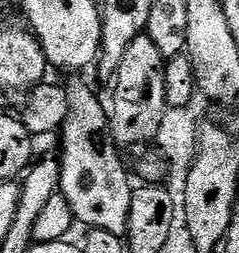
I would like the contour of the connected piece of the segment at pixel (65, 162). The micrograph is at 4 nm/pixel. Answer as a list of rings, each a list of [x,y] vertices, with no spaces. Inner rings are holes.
[[[86,86],[69,87],[68,116],[60,131],[60,193],[66,197],[74,213],[75,223],[92,230],[125,235],[128,228],[128,208],[134,190],[130,174],[122,163],[120,147],[110,130],[110,114],[102,102]]]

